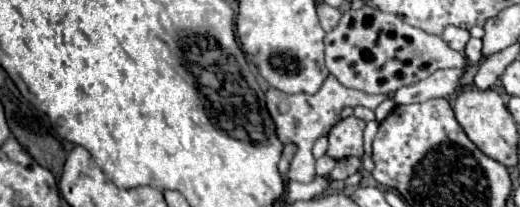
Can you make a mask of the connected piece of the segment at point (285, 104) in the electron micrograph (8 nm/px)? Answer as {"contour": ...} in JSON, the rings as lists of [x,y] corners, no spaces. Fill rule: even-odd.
{"contour":[[[329,76],[321,90],[313,96],[309,94],[285,94],[285,92],[279,92],[275,88],[269,88],[267,90],[267,108],[269,108],[269,114],[273,116],[273,122],[277,126],[277,136],[283,144],[297,144],[297,154],[291,162],[291,168],[289,168],[289,180],[295,180],[295,182],[311,182],[315,178],[315,158],[311,154],[311,148],[315,144],[317,138],[325,136],[341,118],[341,110],[345,106],[365,106],[365,108],[371,108],[375,110],[385,98],[385,94],[367,94],[367,92],[361,92],[361,90],[351,90],[351,88],[345,88],[343,84],[337,82],[335,76]]]}

